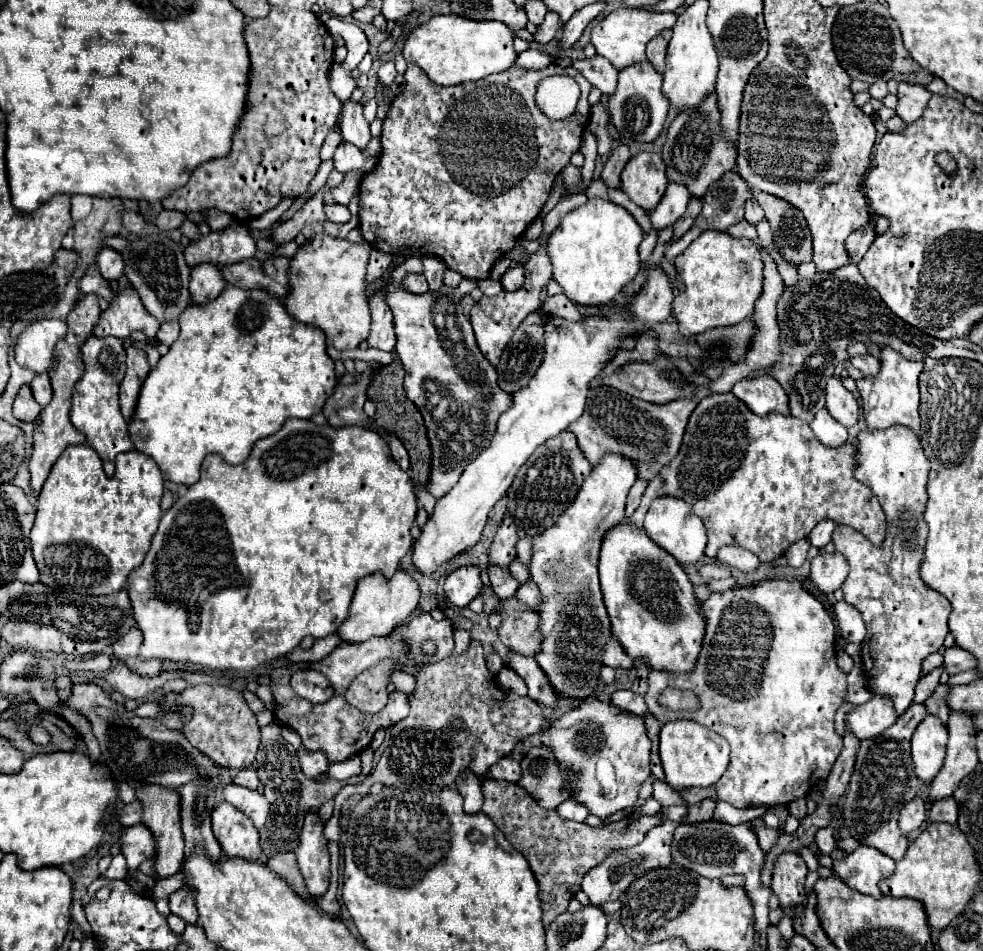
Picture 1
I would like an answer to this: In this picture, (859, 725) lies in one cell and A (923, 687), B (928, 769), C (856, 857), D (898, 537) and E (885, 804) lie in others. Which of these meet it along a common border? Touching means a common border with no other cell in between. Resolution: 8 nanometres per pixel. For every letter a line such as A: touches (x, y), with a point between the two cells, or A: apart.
A: apart
B: apart
C: apart
D: touches (891, 699)
E: touches (882, 731)

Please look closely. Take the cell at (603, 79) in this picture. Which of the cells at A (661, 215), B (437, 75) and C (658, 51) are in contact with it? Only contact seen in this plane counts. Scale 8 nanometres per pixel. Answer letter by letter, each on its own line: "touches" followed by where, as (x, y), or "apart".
A: apart
B: apart
C: apart

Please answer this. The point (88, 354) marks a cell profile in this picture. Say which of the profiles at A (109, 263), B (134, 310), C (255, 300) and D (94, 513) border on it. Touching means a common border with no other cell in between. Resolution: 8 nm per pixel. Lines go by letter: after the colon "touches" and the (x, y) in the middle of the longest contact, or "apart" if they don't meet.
A: apart
B: touches (107, 336)
C: touches (130, 437)
D: touches (102, 461)

